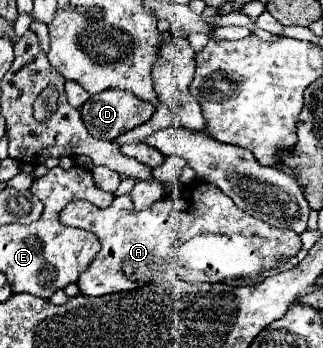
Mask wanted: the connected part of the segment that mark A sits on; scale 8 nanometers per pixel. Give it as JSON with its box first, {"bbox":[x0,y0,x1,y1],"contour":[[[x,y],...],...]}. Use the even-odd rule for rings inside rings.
{"bbox":[60,182,300,296],"contour":[[[196,182],[196,188],[172,192],[140,212],[134,212],[130,194],[116,196],[104,210],[76,200],[60,212],[60,221],[96,234],[102,244],[90,268],[78,278],[80,292],[86,296],[104,296],[174,280],[214,284],[228,278],[256,278],[264,270],[284,266],[300,250],[300,236],[294,230],[270,226],[238,210],[224,192],[208,182]]]}

